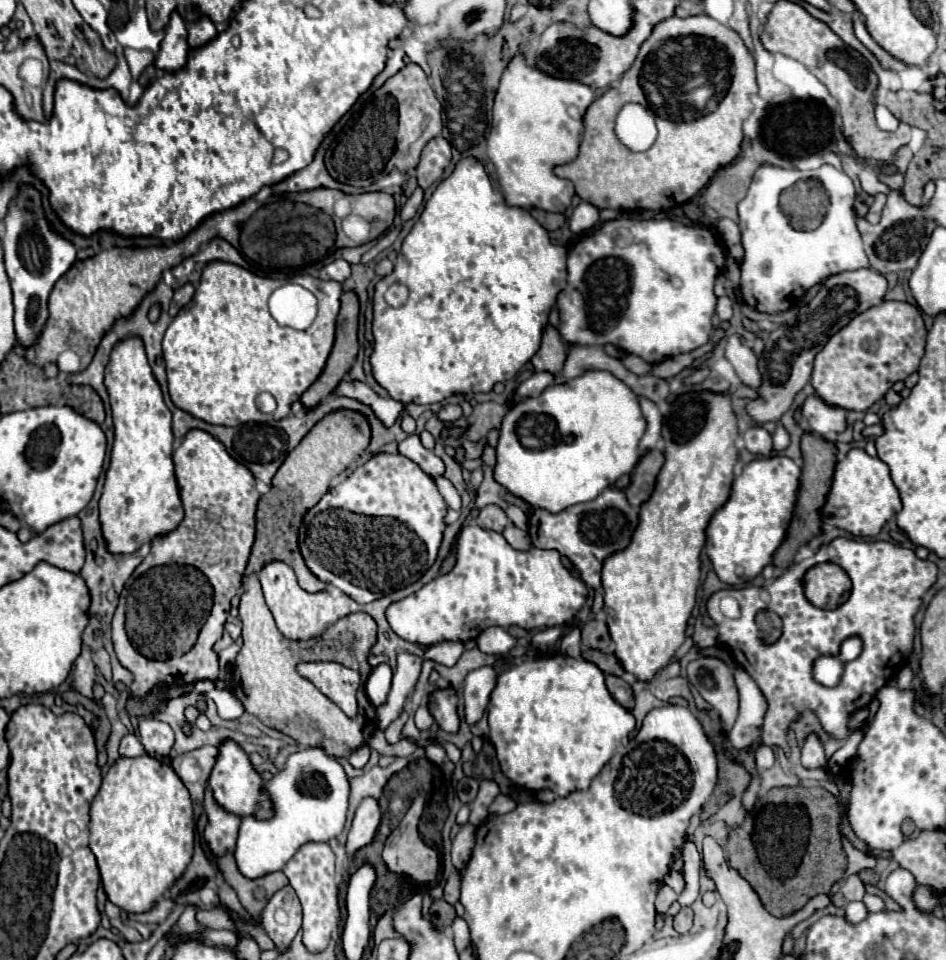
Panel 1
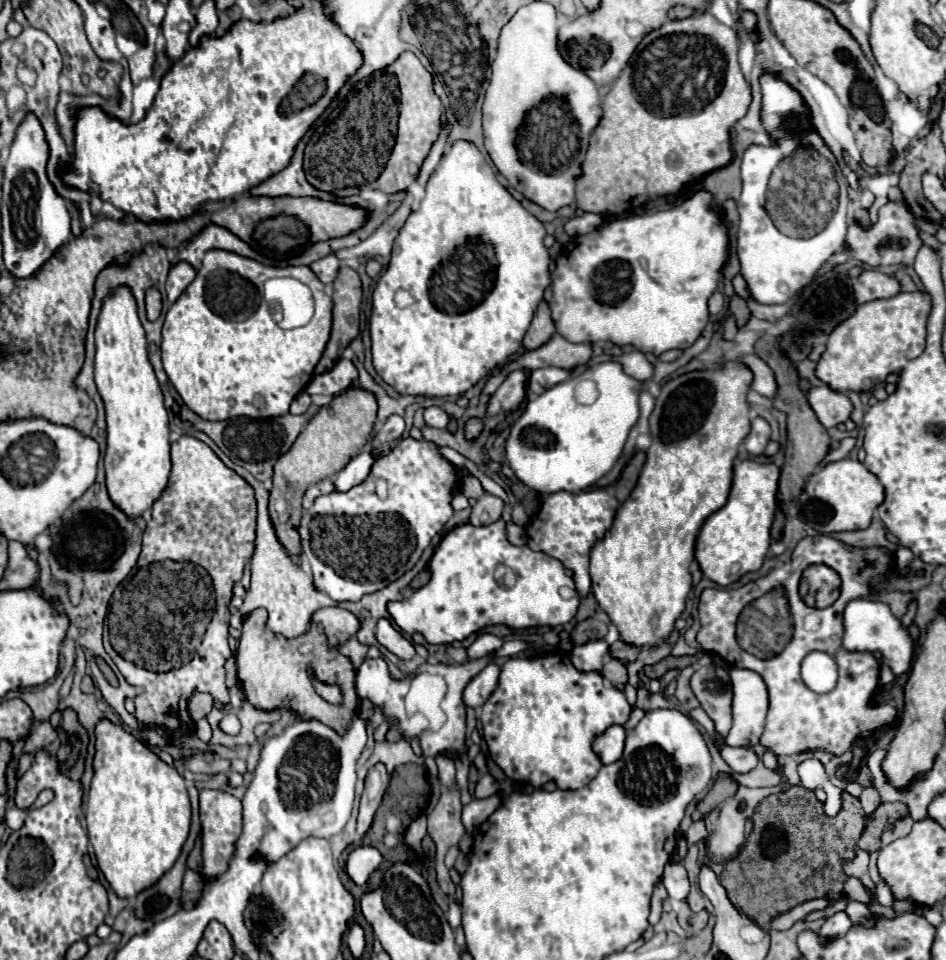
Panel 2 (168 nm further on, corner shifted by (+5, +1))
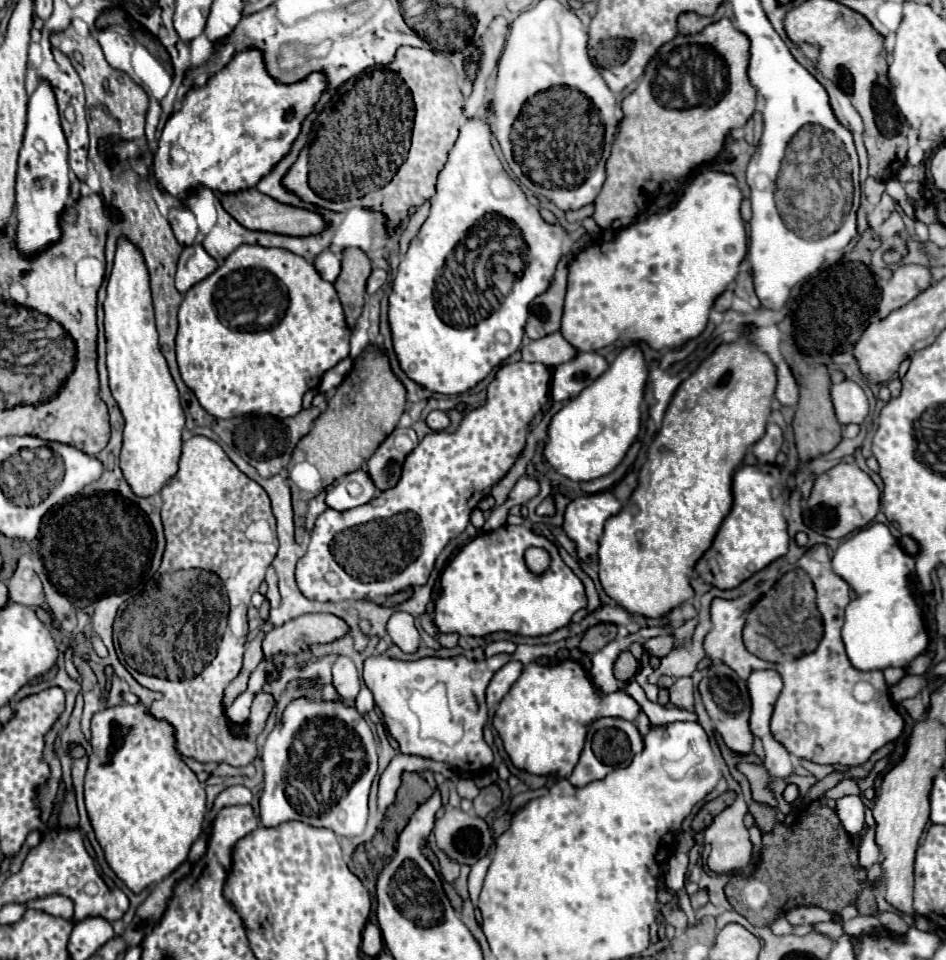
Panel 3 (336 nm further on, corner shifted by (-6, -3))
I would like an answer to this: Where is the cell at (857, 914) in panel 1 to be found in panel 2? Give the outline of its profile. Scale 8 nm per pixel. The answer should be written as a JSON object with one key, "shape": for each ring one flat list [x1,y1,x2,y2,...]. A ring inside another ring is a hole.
{"shape":[[838,911,832,917,826,919,826,923,820,927,820,937,830,939,830,937,840,937,852,927,852,921,846,911]]}

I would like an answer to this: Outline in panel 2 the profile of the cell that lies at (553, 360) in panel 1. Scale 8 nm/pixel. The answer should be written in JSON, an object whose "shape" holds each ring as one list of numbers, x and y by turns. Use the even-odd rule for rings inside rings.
{"shape":[[542,301,538,311,534,313,534,319,530,323,530,329,526,331,524,337,524,349,526,351,534,351,536,347,542,347,544,343,548,343,548,339,556,333,552,317,550,317,550,309,548,305]]}

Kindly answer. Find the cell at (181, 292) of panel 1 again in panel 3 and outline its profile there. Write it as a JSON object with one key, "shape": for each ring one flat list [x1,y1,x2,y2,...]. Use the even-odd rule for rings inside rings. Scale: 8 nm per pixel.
{"shape":[[191,245,185,247,181,257,179,257,179,267,177,267,177,277,175,277,175,287,181,293,187,293,195,283,211,275,219,263,207,255,203,245]]}

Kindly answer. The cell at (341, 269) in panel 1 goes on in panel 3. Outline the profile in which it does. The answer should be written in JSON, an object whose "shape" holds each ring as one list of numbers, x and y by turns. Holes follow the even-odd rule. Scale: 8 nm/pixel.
{"shape":[[327,249,327,251,323,251,323,253,319,253,317,257,315,257,315,269,317,269,317,273,325,279,325,281,329,281,329,283,333,283,335,279,337,279,337,275,339,275,339,271,341,271,341,261]]}

